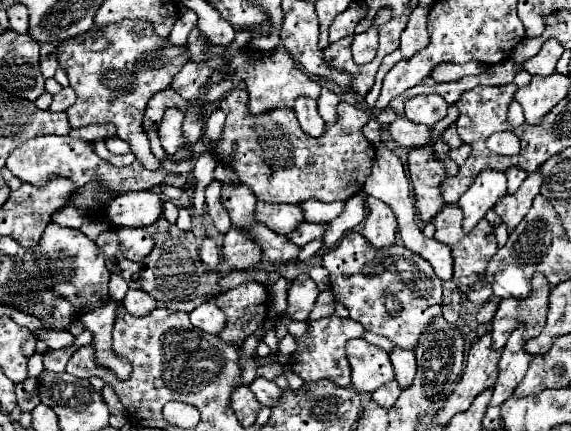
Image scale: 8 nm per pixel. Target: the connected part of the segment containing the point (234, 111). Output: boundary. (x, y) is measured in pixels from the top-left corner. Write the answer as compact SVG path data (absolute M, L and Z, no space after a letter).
M245 88L229 90L217 104L225 114L225 126L221 142L217 144L215 156L219 162L233 166L237 170L243 186L249 186L251 192L261 202L305 202L309 198L321 202L347 200L349 198L349 158L353 166L357 162L357 182L355 194L361 190L361 182L369 176L373 166L375 148L361 134L363 124L371 118L365 110L359 110L351 104L341 102L337 106L337 122L325 126L321 138L309 138L299 128L293 108L277 108L267 114L251 116L245 112L247 94Z

